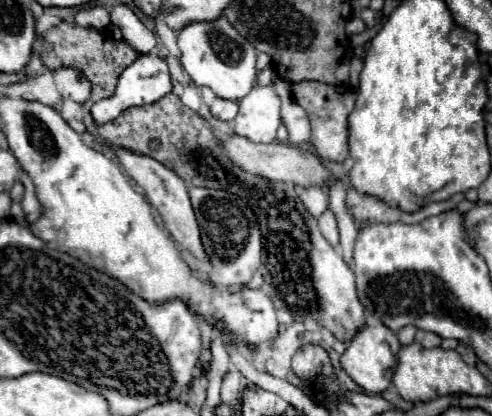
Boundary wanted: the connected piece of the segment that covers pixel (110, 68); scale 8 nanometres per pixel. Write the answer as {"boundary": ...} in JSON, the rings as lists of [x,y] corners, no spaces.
{"boundary":[[[60,23],[52,29],[48,29],[42,35],[42,61],[46,63],[48,69],[58,69],[58,67],[78,67],[88,81],[92,83],[92,95],[90,99],[82,105],[84,109],[90,109],[92,103],[98,99],[104,99],[106,93],[112,93],[110,87],[116,87],[116,79],[120,73],[136,61],[140,53],[134,51],[124,39],[116,41],[110,37],[108,31],[98,31],[92,27],[80,27],[76,23]]]}

